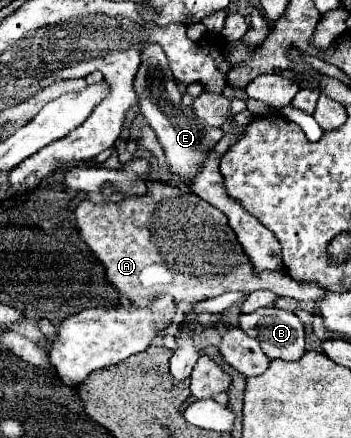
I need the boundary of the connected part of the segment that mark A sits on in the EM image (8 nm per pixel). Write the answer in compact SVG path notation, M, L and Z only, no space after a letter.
M149 181L149 193L137 197L123 197L121 201L93 203L89 199L83 199L75 209L75 217L81 239L101 261L107 281L137 307L145 307L149 305L149 301L153 301L153 297L165 293L173 295L175 303L187 305L197 303L201 299L223 295L227 291L241 291L247 295L257 289L269 289L279 297L291 297L297 301L317 301L325 295L325 289L317 287L315 283L293 281L283 271L257 273L249 257L245 257L237 241L237 235L233 235L233 229L229 233L227 217L195 193L189 193L185 189L181 191L179 187L169 185L165 181Z

